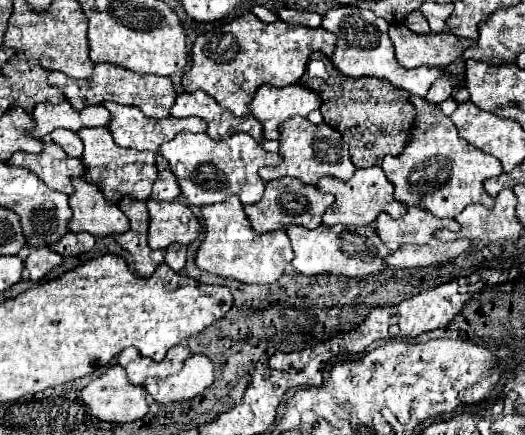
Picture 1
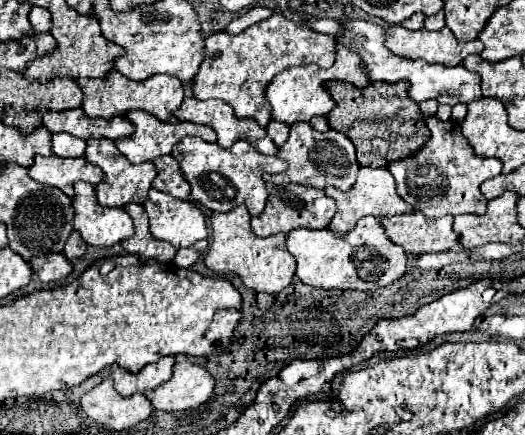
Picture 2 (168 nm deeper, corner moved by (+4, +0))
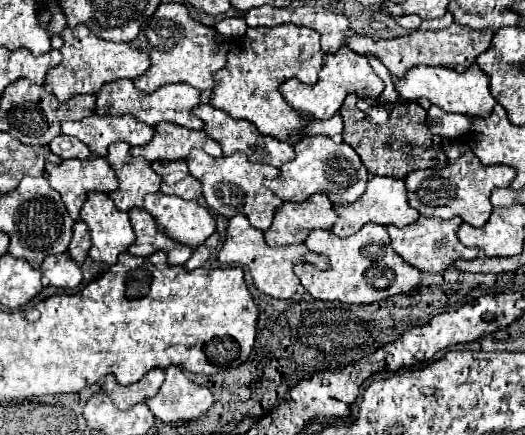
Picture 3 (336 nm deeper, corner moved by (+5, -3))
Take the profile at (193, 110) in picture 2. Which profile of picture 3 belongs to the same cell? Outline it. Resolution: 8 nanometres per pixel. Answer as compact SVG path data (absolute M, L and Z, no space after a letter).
M198 105L192 113L194 113L196 117L200 117L202 121L206 121L204 131L208 133L210 139L214 139L214 141L220 143L224 155L232 155L232 153L236 153L236 151L242 151L242 153L246 153L248 161L252 161L252 163L268 163L268 165L278 167L278 169L280 169L286 161L292 161L292 159L294 159L294 149L292 149L292 145L282 143L282 141L278 141L278 139L274 139L274 137L268 137L268 135L258 133L258 129L254 129L254 123L250 123L250 121L232 119L228 113L216 109L216 107L212 107L212 105Z

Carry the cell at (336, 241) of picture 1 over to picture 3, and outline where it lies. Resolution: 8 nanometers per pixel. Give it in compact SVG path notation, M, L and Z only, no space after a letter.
M366 223L356 235L346 239L334 237L330 231L312 231L304 245L310 251L328 255L330 269L320 271L308 263L294 265L294 273L300 277L304 289L322 301L342 301L342 303L376 303L398 293L410 293L420 285L420 271L408 265L390 245L390 237L382 225Z

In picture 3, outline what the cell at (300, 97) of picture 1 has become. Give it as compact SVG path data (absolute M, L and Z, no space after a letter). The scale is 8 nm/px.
M342 47L338 53L326 57L318 83L302 85L298 79L288 79L280 87L280 93L288 101L288 105L292 105L300 115L314 117L320 121L330 119L342 107L346 95L350 95L350 93L356 93L362 99L378 99L382 91L384 91L384 81L372 71L368 59L364 55L354 53L348 47Z

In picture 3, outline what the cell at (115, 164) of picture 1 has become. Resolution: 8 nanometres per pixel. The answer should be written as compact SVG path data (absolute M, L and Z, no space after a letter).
M110 145L108 161L114 167L120 183L120 187L110 193L110 199L120 211L130 211L132 207L144 209L144 197L160 191L162 179L152 171L150 161L130 155L130 145Z

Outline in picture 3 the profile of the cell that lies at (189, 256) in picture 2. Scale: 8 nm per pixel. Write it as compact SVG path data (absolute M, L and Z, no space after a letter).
M204 243L204 245L200 245L200 247L196 247L196 249L194 249L192 259L190 259L184 267L186 267L186 269L196 269L196 267L202 267L202 265L210 259L210 251L212 251L212 249L210 249L210 245L206 245L206 243Z

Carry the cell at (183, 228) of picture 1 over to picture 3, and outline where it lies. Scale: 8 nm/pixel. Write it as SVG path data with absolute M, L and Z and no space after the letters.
M156 193L146 197L144 205L146 211L156 217L166 235L174 237L182 245L204 245L204 241L216 231L214 215L200 203Z

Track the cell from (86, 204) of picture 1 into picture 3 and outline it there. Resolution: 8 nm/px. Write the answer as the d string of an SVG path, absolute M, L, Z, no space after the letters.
M90 193L80 211L80 219L88 225L92 235L88 253L92 261L114 265L118 255L136 241L128 213L118 211L106 193Z

